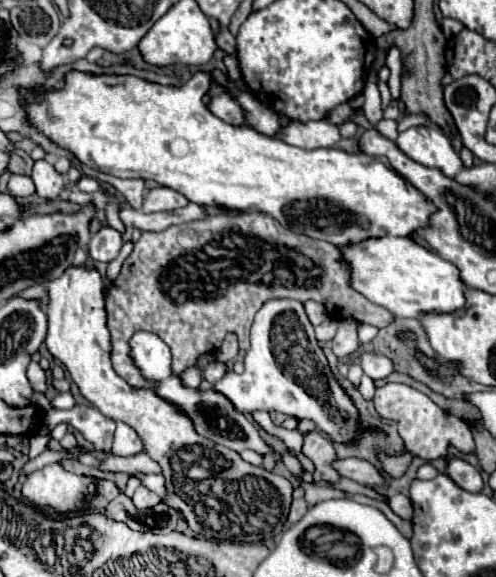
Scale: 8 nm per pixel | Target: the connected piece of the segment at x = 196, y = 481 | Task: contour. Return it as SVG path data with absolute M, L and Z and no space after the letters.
M68 267L62 277L48 285L48 351L58 359L80 393L106 417L124 421L142 437L146 453L158 461L166 477L166 503L180 509L188 527L216 541L260 543L284 531L292 503L292 483L286 477L246 463L236 451L206 441L194 431L192 421L174 405L150 389L130 387L110 363L110 333L102 297L102 277L86 267Z

